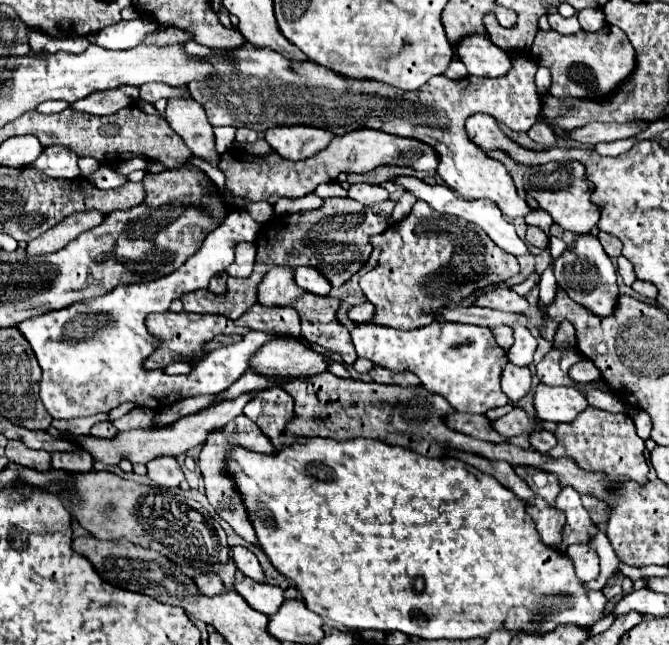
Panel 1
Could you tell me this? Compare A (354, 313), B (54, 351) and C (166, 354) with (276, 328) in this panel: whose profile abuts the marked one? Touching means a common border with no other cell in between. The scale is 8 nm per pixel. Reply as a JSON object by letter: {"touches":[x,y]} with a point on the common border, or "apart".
{"A":"apart","B":{"touches":[262,331]},"C":{"touches":[241,326]}}

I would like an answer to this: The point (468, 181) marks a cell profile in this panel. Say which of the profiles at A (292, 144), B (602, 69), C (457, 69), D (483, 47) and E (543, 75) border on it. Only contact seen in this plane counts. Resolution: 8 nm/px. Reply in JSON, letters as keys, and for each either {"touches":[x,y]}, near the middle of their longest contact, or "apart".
{"A":{"touches":[301,125]},"B":{"touches":[534,60]},"C":{"touches":[453,78]},"D":{"touches":[494,77]},"E":{"touches":[535,82]}}

